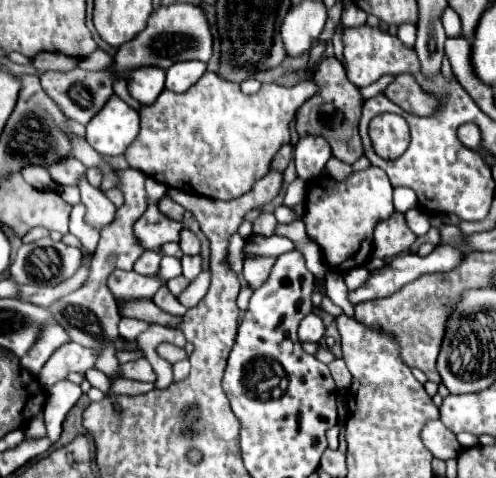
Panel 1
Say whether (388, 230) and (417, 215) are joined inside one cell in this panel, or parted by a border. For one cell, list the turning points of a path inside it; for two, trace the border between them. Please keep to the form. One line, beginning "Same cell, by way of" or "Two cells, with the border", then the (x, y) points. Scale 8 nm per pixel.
Two cells, with the border (403, 213), (407, 225), (416, 233), (416, 236), (419, 237)

